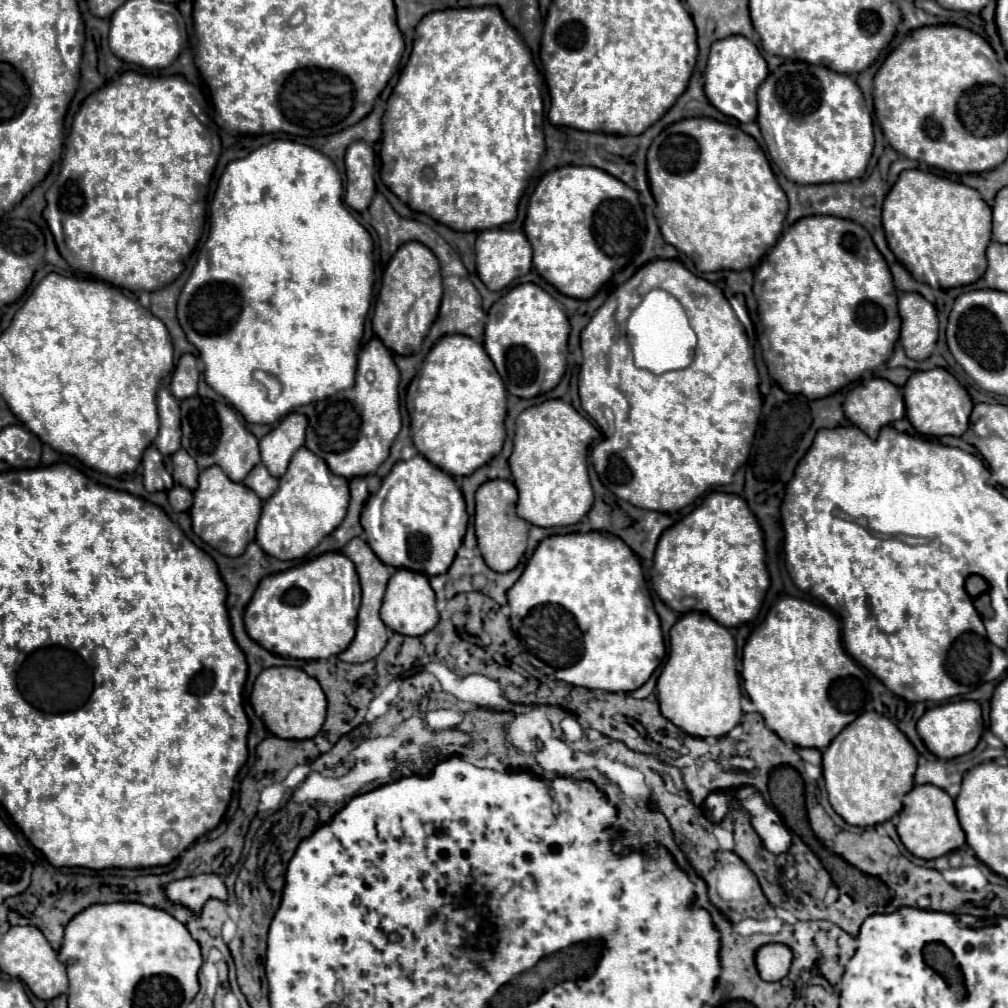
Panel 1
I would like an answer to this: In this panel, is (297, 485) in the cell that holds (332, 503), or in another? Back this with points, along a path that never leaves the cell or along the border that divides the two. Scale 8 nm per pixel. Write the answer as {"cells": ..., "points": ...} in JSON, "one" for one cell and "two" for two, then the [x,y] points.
{"cells":"one","points":[[301,496]]}

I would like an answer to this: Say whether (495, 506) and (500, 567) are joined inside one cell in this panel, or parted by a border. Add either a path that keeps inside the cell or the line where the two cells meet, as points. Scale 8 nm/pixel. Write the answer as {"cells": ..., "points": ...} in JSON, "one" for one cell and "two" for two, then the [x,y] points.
{"cells":"one","points":[[495,536]]}

